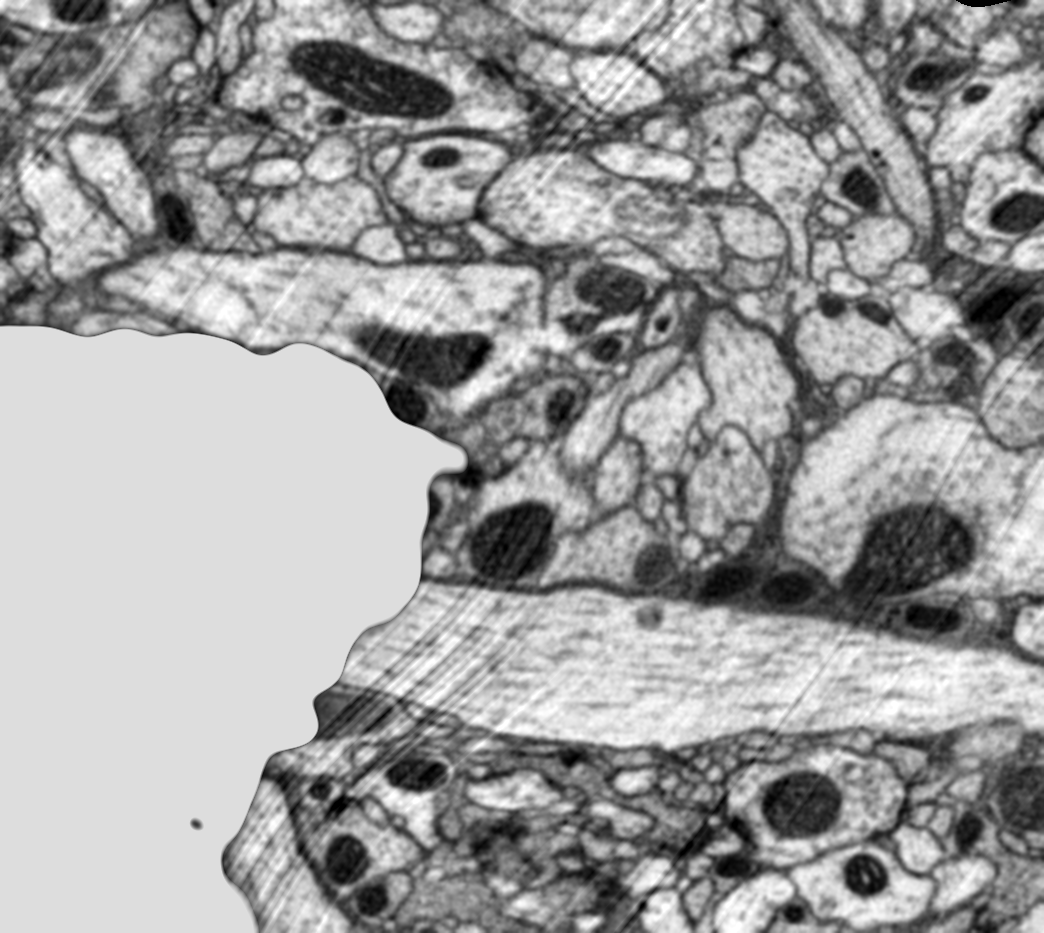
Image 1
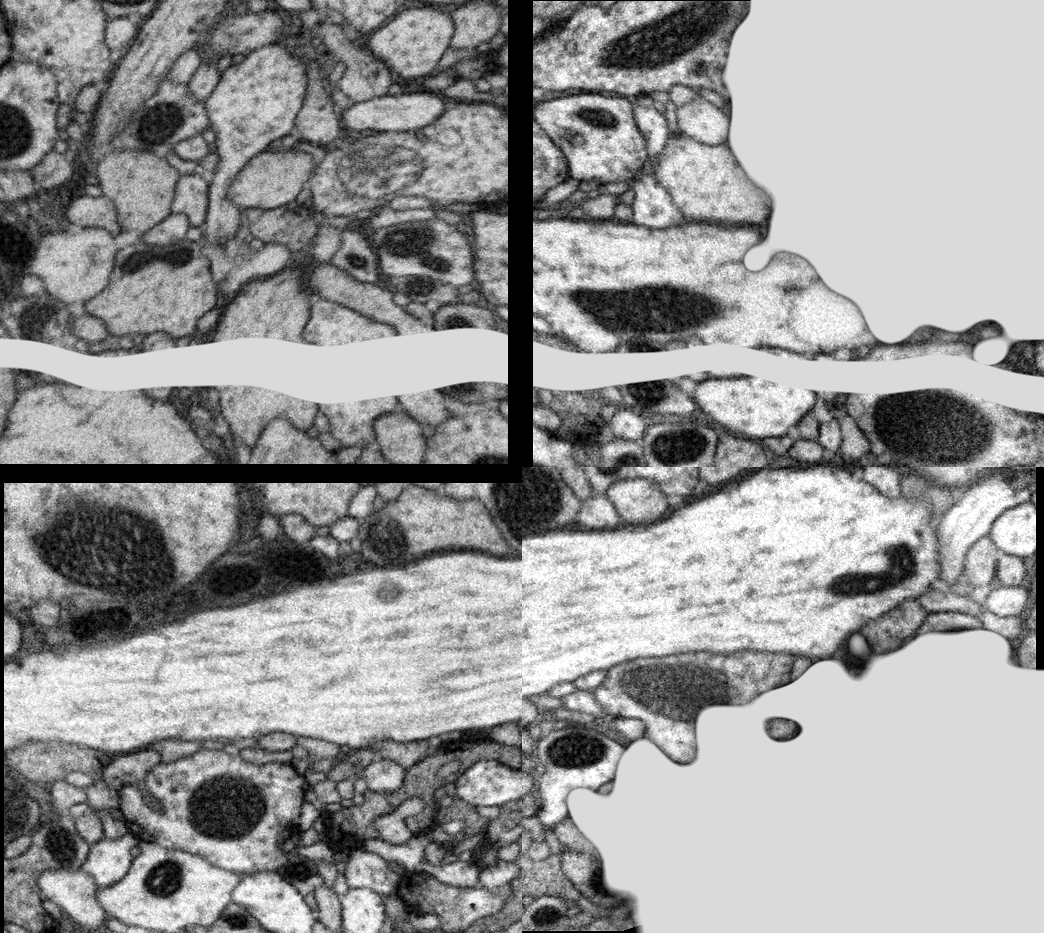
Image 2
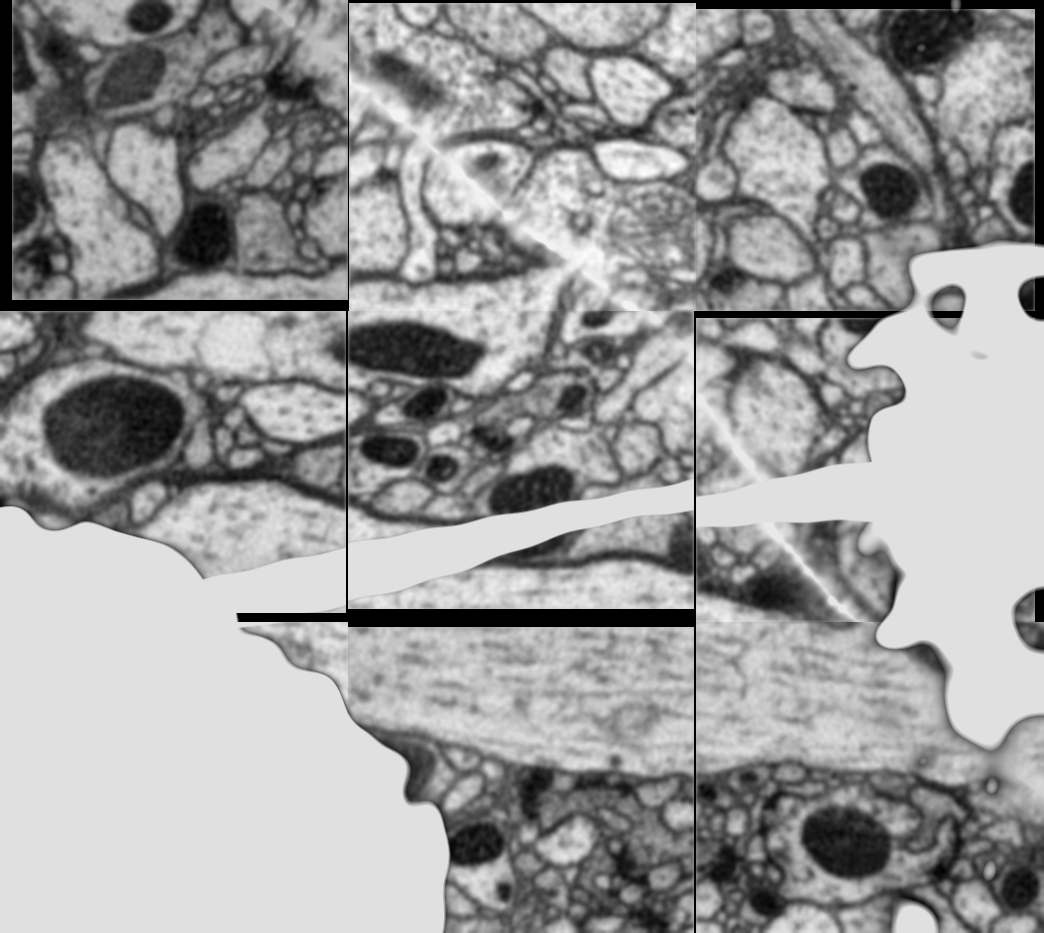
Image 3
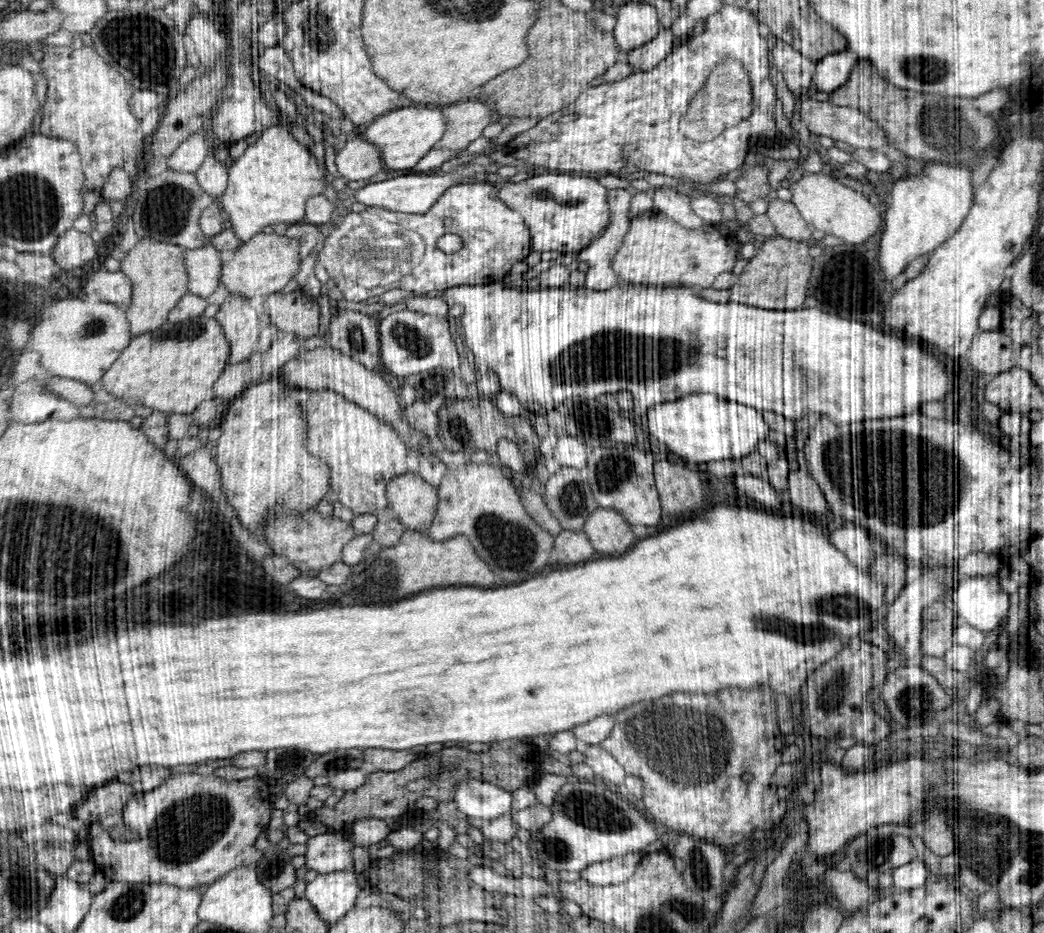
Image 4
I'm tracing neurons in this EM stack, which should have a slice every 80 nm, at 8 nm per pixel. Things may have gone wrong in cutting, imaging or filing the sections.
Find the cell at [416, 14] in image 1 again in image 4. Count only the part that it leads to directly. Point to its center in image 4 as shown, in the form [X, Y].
[644, 60]

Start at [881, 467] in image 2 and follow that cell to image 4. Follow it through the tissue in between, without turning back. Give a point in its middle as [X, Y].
[855, 544]

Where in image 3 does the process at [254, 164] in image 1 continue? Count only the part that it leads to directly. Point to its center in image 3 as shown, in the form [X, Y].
[334, 161]

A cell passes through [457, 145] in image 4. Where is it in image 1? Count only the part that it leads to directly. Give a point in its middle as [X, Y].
[544, 63]

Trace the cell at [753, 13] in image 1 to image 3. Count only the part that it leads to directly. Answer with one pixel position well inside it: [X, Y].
[759, 25]

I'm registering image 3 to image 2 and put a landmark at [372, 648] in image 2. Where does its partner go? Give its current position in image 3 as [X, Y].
[708, 668]

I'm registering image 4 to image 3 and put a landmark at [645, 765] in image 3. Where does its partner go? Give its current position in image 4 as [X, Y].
[400, 739]

